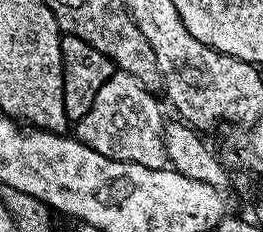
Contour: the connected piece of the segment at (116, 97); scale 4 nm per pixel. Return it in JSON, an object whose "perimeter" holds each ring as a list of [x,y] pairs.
{"perimeter":[[[116,70],[101,85],[93,100],[93,109],[74,124],[74,134],[97,153],[110,159],[145,165],[145,169],[161,169],[168,166],[163,129],[165,118],[156,96],[144,87],[137,77]]]}

